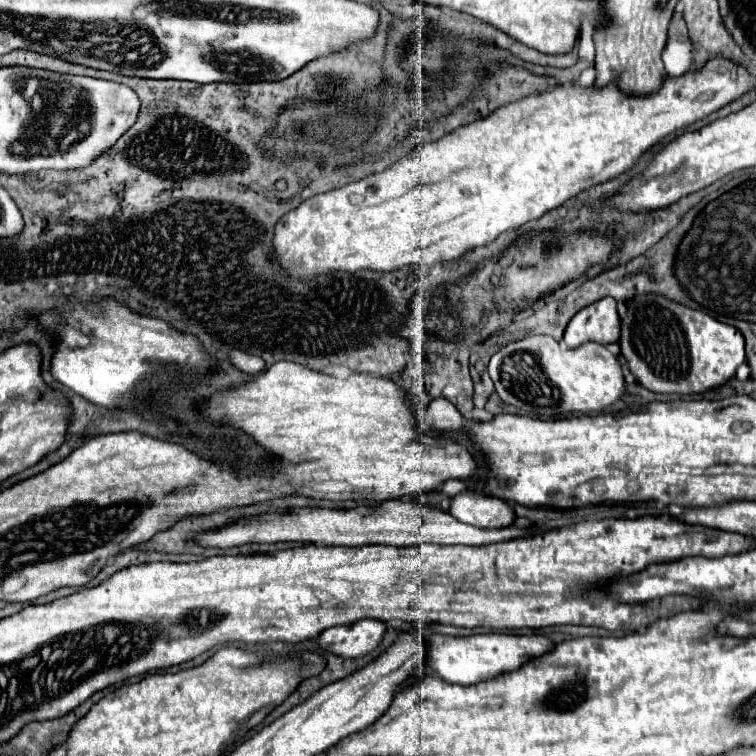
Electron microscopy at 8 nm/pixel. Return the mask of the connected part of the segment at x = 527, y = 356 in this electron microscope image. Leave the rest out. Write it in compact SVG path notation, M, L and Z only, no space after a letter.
M527 336L523 340L511 342L505 348L501 348L497 354L489 360L489 376L495 384L495 392L505 404L517 406L529 416L535 418L559 418L567 412L597 412L615 400L619 400L625 392L625 380L621 372L619 358L613 356L605 346L587 342L579 348L565 348L551 336Z

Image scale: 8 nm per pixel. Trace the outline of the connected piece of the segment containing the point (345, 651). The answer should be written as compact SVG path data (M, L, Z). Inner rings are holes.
M363 618L349 626L333 626L317 638L319 646L343 658L359 658L375 650L383 638L387 624L381 620Z

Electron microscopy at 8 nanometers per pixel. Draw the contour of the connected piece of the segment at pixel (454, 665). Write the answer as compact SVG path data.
M477 634L477 636L429 636L429 658L427 664L435 670L445 682L451 684L477 684L483 680L491 680L503 672L513 672L521 668L525 662L539 658L551 652L553 642L547 636L531 634L531 636L513 636L513 634Z

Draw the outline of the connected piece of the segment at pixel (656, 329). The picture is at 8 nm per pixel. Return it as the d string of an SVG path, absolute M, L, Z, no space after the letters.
M641 294L627 304L619 346L639 384L667 394L701 394L723 386L745 360L745 342L737 328L661 294Z

